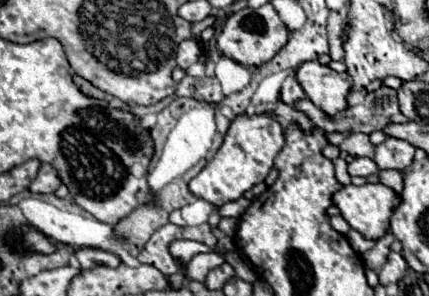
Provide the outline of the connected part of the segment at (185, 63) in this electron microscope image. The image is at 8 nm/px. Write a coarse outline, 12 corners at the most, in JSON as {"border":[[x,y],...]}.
{"border":[[196,39],[182,41],[176,57],[180,69],[200,59]]}

